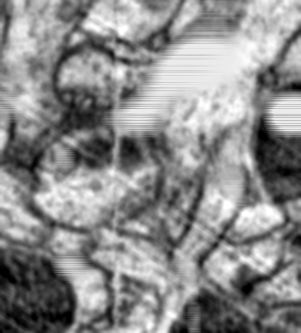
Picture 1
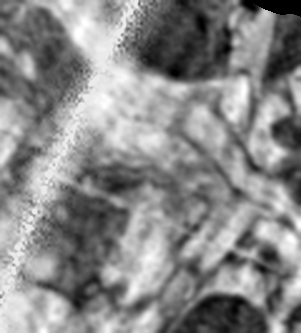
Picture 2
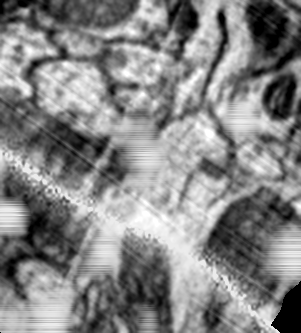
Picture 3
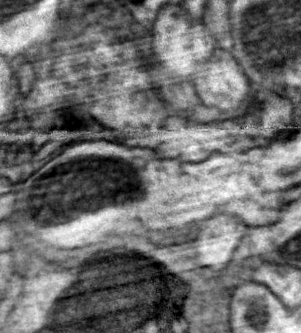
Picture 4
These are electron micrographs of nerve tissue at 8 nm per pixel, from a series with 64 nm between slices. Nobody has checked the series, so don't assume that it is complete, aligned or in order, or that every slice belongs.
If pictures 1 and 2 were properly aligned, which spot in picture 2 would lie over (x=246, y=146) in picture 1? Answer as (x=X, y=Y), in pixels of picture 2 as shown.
(x=163, y=80)

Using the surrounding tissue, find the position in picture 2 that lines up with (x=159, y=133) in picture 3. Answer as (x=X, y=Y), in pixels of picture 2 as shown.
(x=176, y=186)

